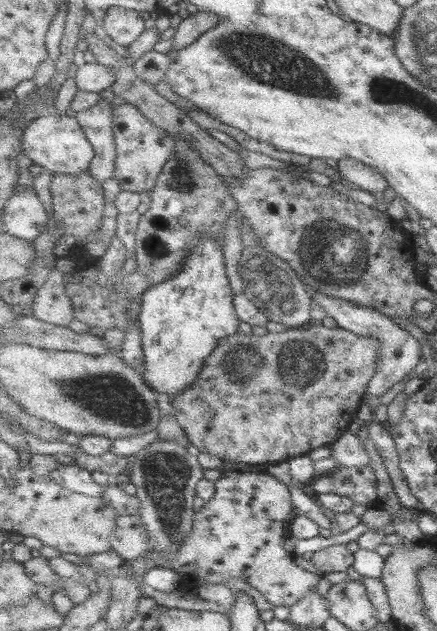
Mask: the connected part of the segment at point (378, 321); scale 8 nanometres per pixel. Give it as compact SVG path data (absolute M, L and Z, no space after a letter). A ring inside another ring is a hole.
M306 284L306 291L327 311L328 316L333 318L339 327L351 330L355 334L375 337L380 340L378 371L370 382L368 398L383 396L395 384L399 384L401 380L413 375L413 370L421 362L421 341L411 336L407 330L402 330L401 326L395 324L389 315L383 314L380 310L375 310L373 307L361 306L342 298L323 294L311 285Z

